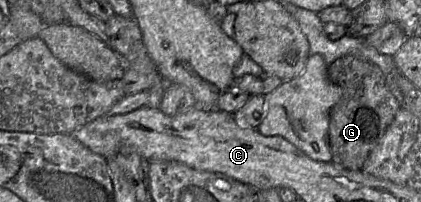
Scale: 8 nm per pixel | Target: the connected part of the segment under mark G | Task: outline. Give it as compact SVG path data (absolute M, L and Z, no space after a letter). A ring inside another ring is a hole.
M345 55L338 58L328 66L328 76L343 92L341 100L330 112L329 144L332 162L348 170L361 170L402 104L389 90L382 70L359 57Z

